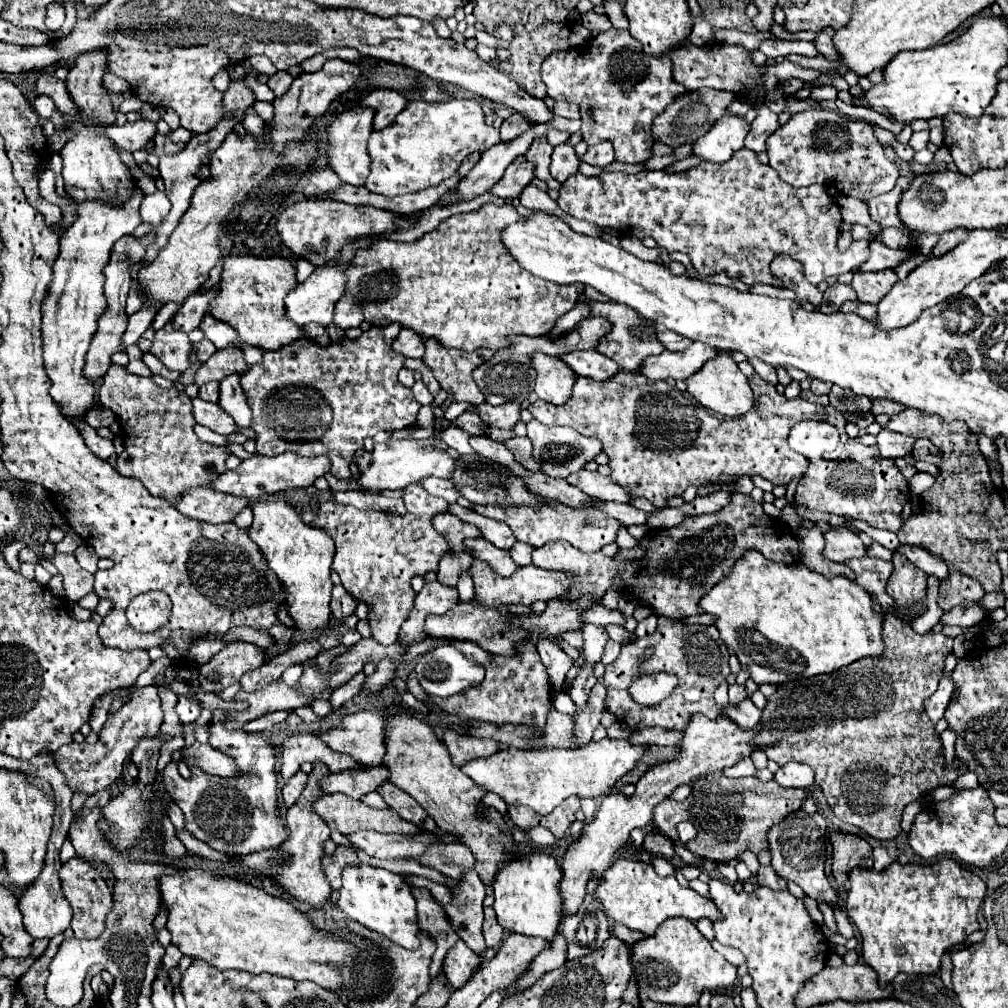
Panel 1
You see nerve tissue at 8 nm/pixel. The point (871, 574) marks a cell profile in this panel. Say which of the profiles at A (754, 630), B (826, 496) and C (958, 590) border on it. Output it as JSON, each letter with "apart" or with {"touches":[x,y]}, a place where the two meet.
{"A":{"touches":[862,587]},"B":"apart","C":"apart"}

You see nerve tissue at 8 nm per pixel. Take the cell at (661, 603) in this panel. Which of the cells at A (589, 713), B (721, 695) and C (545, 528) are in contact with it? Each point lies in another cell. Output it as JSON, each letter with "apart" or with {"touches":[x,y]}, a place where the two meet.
{"A":"apart","B":"apart","C":{"touches":[569,543]}}

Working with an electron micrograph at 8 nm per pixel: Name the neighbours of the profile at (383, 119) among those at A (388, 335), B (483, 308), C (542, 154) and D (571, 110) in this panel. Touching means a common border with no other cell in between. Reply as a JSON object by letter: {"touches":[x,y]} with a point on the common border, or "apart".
{"A":"apart","B":"apart","C":"apart","D":"apart"}

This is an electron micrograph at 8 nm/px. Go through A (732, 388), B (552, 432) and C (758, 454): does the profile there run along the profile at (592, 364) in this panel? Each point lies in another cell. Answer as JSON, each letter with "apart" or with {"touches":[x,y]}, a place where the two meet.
{"A":"apart","B":"apart","C":{"touches":[596,379]}}

